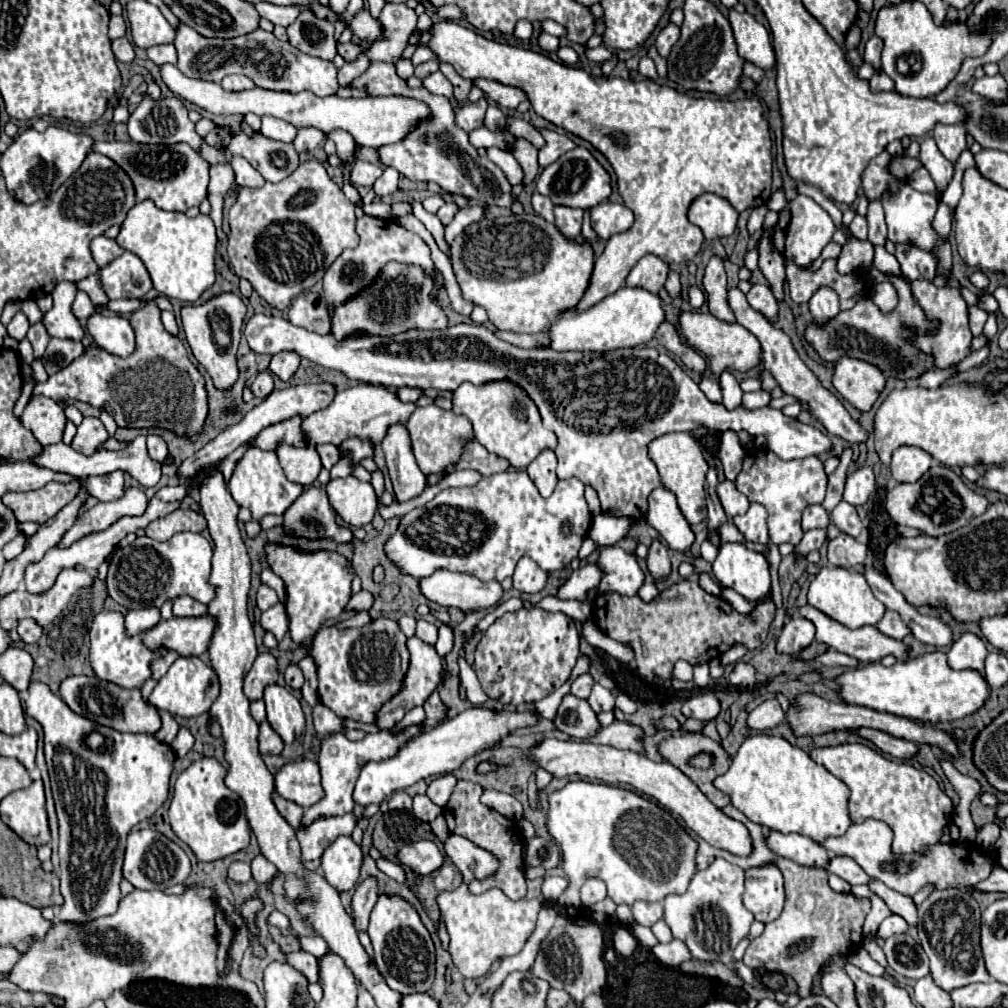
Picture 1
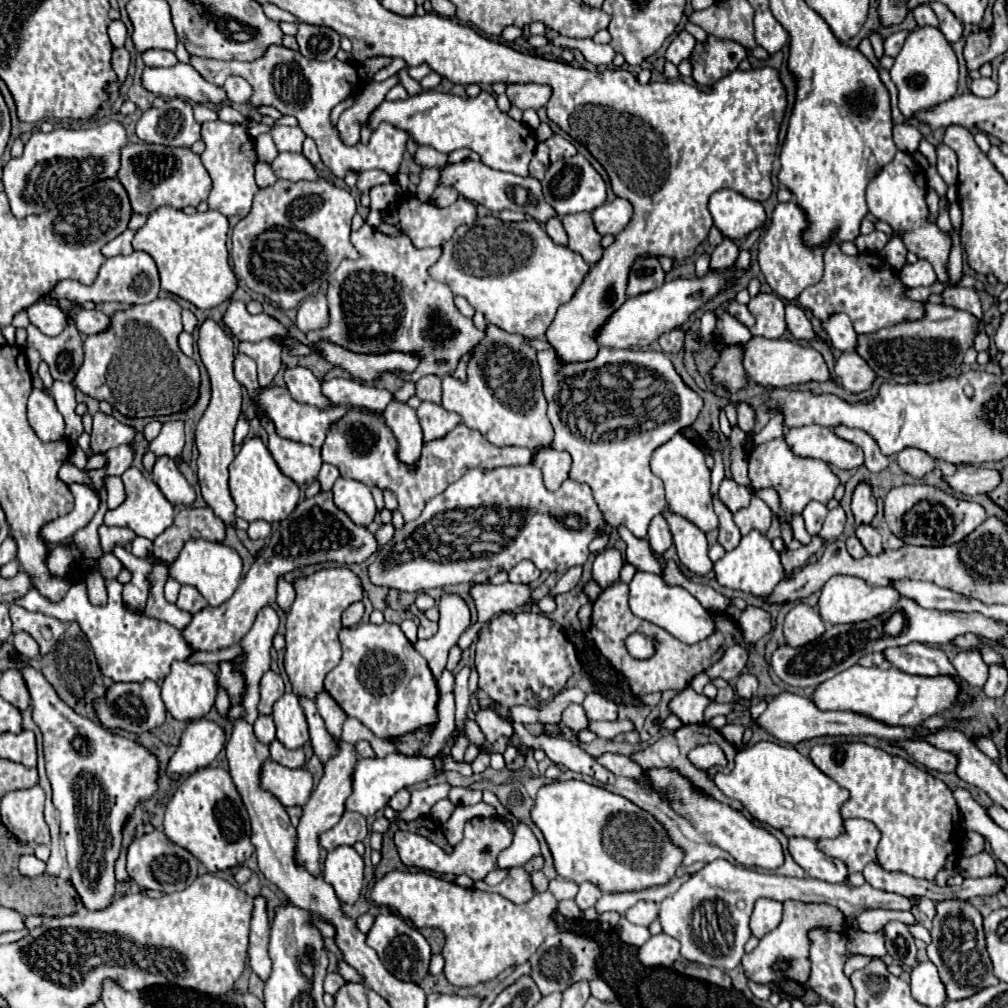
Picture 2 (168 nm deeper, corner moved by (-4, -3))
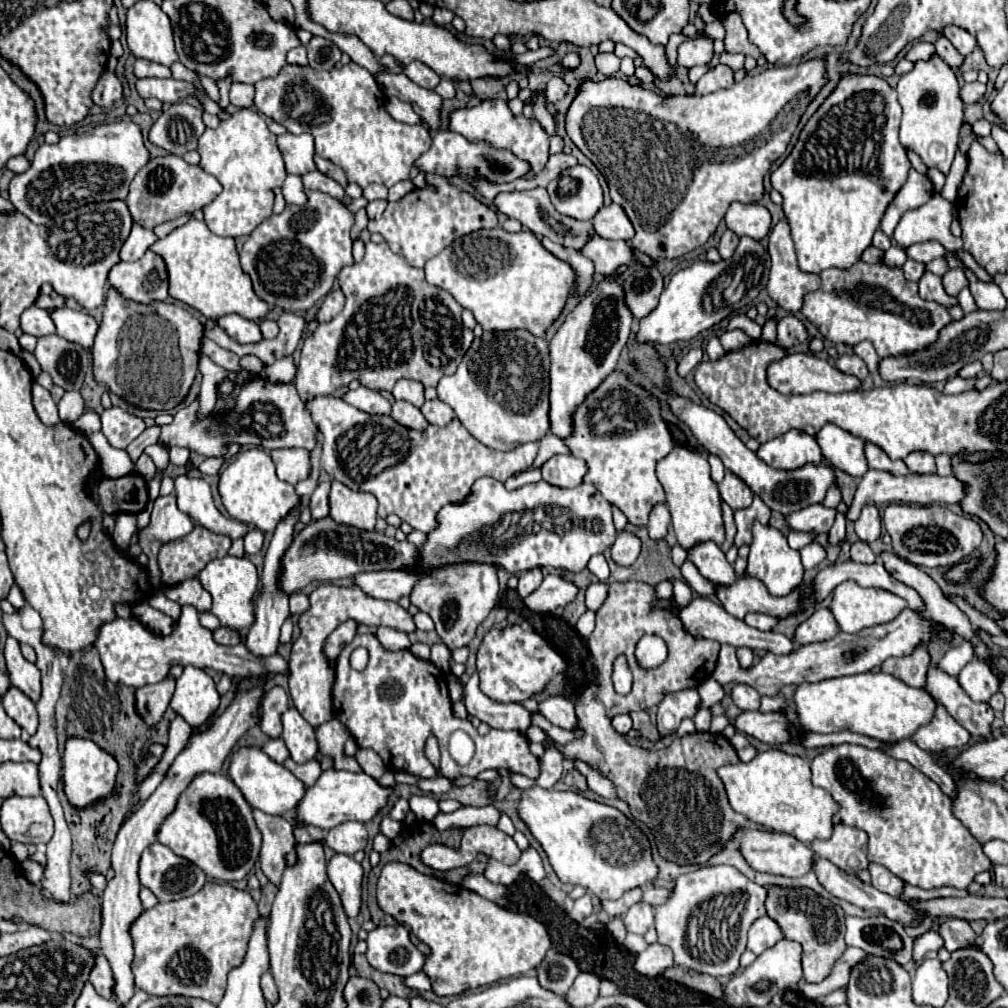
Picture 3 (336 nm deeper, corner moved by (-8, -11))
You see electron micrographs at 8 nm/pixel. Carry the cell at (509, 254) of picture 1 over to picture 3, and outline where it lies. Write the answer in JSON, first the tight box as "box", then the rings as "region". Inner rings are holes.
{"box":[424,228,576,336],"region":[[[504,228],[456,238],[426,262],[424,272],[430,284],[448,290],[462,308],[470,310],[484,330],[524,328],[534,336],[542,336],[560,316],[576,278],[574,270],[552,256],[534,232],[510,234]]]}

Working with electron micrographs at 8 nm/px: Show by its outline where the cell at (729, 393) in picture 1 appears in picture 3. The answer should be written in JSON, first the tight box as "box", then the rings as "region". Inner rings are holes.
{"box":[708,454,726,482],"region":[[[712,454],[712,456],[708,458],[708,462],[710,462],[710,466],[712,466],[712,480],[714,480],[714,482],[720,482],[720,480],[724,478],[724,472],[726,472],[722,460]]]}

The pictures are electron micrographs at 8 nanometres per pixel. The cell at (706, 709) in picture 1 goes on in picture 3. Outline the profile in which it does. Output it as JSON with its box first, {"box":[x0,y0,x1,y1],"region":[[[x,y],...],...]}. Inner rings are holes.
{"box":[658,688,698,736],"region":[[[694,688],[664,694],[658,704],[658,730],[662,736],[674,734],[682,718],[692,718],[698,710],[698,692]]]}

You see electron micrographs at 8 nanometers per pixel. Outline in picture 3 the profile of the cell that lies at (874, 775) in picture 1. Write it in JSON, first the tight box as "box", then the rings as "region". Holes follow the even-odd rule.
{"box":[812,744,992,890],"region":[[[838,744],[826,748],[812,760],[812,782],[814,786],[828,790],[838,802],[840,810],[832,818],[834,824],[854,826],[868,834],[868,860],[888,868],[894,876],[912,886],[920,886],[924,890],[940,886],[966,888],[976,874],[992,868],[992,862],[982,852],[982,844],[976,842],[960,820],[954,818],[950,798],[940,792],[936,782],[928,780],[928,776],[912,768],[906,760],[896,760],[880,750],[856,744]]]}

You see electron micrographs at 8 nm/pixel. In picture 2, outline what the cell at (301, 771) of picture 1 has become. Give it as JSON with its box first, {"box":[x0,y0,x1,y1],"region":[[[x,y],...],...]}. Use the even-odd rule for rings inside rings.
{"box":[260,760,312,806],"region":[[[274,760],[262,766],[260,782],[284,806],[304,806],[312,794],[312,774],[306,768],[292,770]]]}

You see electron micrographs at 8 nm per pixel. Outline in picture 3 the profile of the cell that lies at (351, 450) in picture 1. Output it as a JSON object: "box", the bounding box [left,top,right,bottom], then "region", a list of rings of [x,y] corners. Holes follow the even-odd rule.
{"box":[306,396,538,534],"region":[[[318,396],[312,402],[308,402],[306,408],[312,414],[312,420],[318,424],[320,432],[324,434],[322,468],[330,474],[330,478],[346,484],[350,490],[362,490],[374,494],[378,500],[380,518],[386,520],[388,514],[396,514],[402,522],[408,522],[414,530],[426,534],[432,532],[432,528],[436,528],[436,512],[440,512],[444,504],[462,504],[468,498],[468,492],[472,492],[472,484],[478,478],[490,476],[494,480],[506,482],[514,472],[526,470],[538,454],[536,442],[520,444],[518,448],[508,452],[488,448],[480,444],[460,424],[458,418],[454,418],[446,426],[428,424],[426,430],[412,430],[412,428],[404,428],[402,424],[396,424],[392,416],[370,416],[366,412],[360,412],[358,408],[350,406],[348,402],[336,396]]]}

